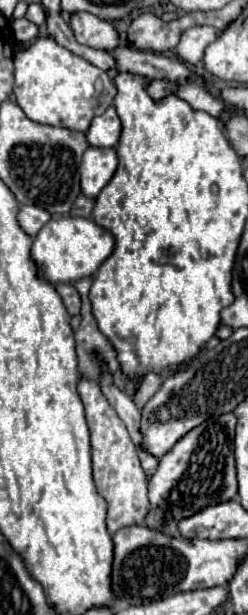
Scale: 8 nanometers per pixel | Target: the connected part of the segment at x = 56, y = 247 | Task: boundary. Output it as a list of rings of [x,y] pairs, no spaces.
[[[61,217],[51,219],[33,239],[31,259],[37,265],[39,279],[47,283],[73,283],[83,277],[91,277],[99,269],[99,265],[113,253],[113,247],[113,235],[95,225],[91,219]]]

